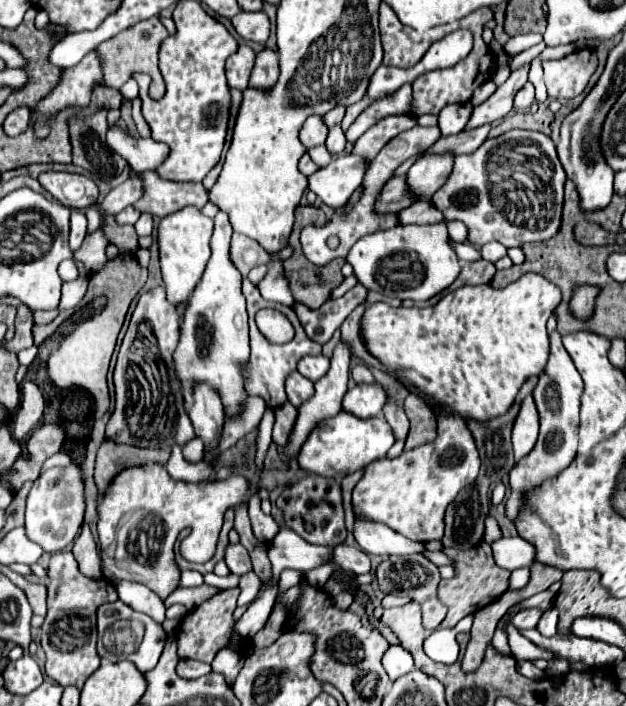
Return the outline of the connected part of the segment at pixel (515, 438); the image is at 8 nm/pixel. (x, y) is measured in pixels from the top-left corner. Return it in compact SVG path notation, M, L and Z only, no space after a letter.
M526 396L512 428L512 444L516 460L524 458L534 448L536 438L538 438L538 412L532 396Z

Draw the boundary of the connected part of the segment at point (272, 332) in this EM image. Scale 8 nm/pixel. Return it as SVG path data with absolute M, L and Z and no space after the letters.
M264 308L256 316L256 324L258 324L258 330L266 336L266 340L270 340L274 344L284 344L290 340L290 336L294 336L292 324L278 310Z

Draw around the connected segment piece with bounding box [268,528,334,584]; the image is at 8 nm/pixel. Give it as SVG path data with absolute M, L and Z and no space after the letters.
M282 528L268 548L268 558L272 562L272 572L274 572L274 580L270 580L270 584L278 584L280 572L286 568L310 572L326 564L332 558L332 552L334 548L330 546L310 544L302 540L302 536L298 536L296 532Z

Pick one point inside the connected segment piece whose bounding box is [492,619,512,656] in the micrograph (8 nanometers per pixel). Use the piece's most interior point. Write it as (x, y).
(499, 641)

